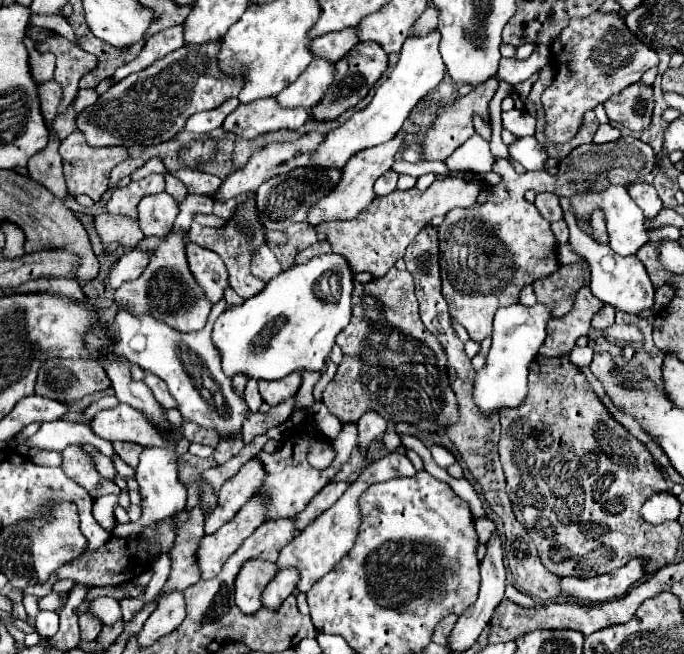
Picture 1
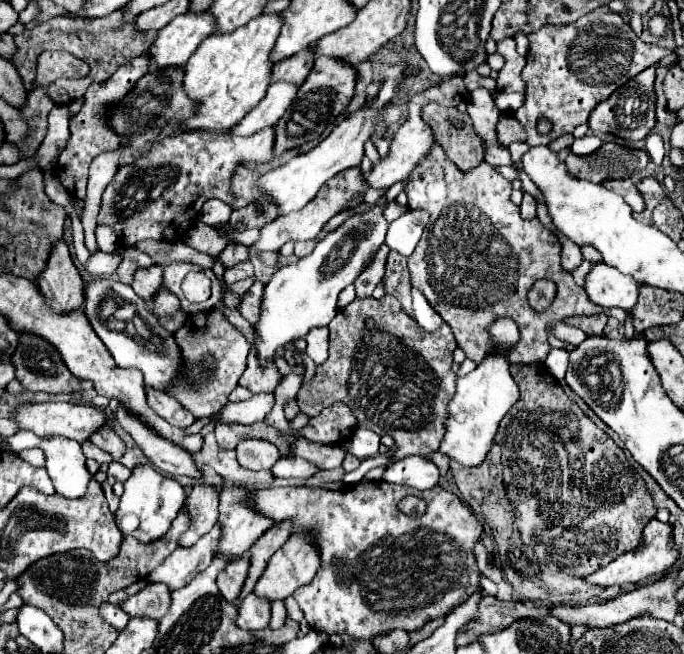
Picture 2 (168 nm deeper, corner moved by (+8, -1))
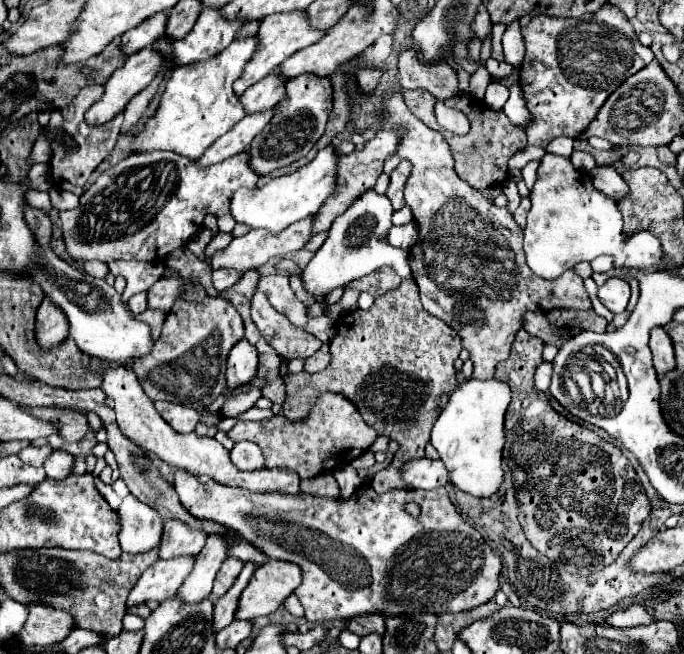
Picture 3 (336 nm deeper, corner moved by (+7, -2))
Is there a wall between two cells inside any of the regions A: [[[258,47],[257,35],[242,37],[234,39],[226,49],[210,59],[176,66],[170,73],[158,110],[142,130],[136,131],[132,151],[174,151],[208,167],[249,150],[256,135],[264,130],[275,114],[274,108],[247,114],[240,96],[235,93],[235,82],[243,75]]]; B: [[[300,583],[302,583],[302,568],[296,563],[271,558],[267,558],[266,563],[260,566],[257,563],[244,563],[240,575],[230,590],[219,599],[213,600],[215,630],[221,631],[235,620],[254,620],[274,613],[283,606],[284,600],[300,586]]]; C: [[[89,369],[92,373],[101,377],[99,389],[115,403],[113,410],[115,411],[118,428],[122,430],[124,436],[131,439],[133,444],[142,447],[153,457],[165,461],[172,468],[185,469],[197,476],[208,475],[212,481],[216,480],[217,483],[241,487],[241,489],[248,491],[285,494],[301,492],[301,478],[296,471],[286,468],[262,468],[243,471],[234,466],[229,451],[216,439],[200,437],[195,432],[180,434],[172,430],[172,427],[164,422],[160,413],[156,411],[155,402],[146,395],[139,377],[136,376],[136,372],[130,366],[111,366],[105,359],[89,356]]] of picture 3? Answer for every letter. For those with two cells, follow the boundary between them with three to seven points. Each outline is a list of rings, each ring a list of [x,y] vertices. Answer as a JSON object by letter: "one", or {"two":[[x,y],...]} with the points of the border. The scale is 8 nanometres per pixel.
{"A":{"two":[[247,114],[224,132],[196,159]]},"B":{"two":[[259,566],[251,575],[239,597],[234,615],[235,619]]},"C":"one"}

